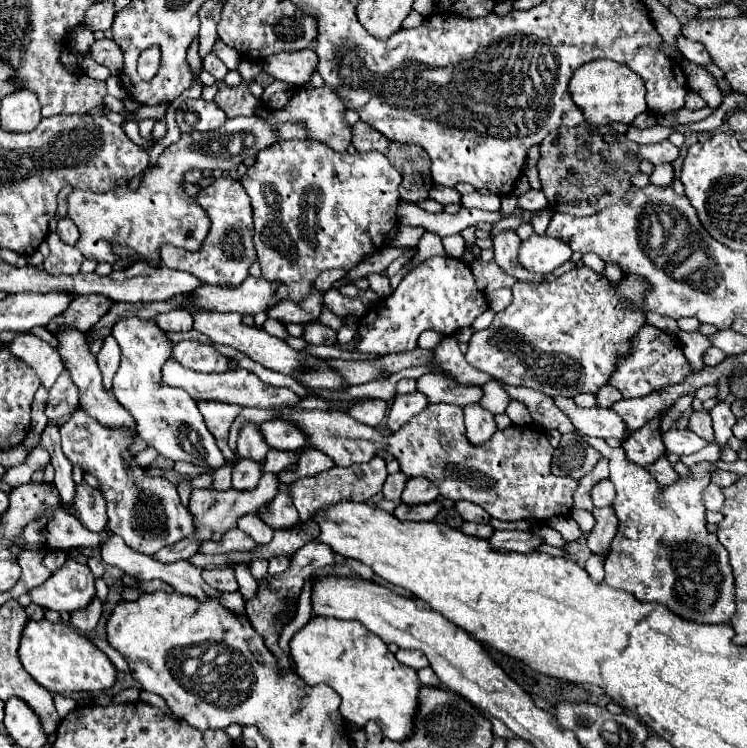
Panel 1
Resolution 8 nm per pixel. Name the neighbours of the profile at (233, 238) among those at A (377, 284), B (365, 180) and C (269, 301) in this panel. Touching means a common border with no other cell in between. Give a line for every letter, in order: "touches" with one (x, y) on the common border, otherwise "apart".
A: apart
B: touches (251, 216)
C: touches (226, 284)

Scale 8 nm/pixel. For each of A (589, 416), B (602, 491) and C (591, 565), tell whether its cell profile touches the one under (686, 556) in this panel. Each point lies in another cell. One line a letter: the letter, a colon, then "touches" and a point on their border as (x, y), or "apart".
A: touches (591, 436)
B: touches (613, 490)
C: touches (603, 567)

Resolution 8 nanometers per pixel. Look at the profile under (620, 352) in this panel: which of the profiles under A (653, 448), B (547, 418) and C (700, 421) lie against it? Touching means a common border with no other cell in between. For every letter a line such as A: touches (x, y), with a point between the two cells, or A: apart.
A: apart
B: touches (527, 387)
C: apart

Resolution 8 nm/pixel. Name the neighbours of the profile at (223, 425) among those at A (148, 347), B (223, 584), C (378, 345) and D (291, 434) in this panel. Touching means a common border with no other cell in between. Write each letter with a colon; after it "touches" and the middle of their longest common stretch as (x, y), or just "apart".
A: touches (210, 432)
B: apart
C: apart
D: apart

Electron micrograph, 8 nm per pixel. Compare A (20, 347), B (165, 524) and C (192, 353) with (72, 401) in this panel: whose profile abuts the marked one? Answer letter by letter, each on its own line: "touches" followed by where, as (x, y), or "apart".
A: touches (56, 379)
B: touches (69, 414)
C: apart

